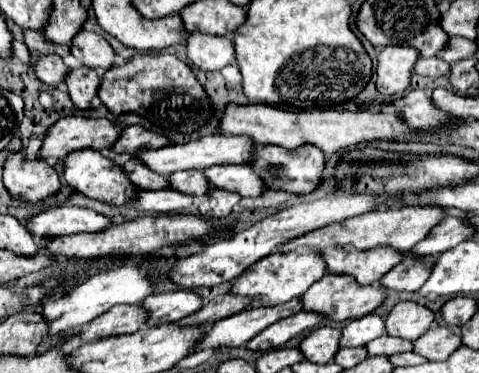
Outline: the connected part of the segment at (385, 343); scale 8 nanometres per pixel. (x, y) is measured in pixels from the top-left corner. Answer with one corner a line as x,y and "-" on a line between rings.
380,336
366,344
368,356
392,356
392,354
410,352
410,350
412,350
412,342
402,338
392,338
392,336

